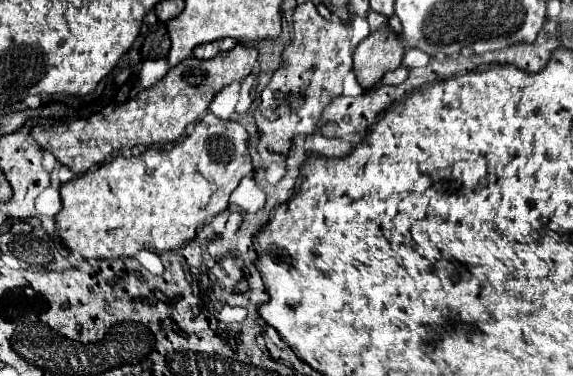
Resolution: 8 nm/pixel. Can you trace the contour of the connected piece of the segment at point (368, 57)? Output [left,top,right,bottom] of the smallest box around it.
[353,29,405,91]

